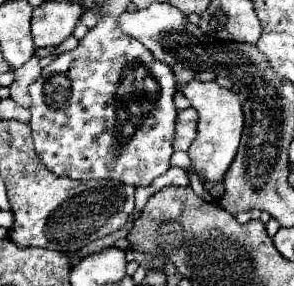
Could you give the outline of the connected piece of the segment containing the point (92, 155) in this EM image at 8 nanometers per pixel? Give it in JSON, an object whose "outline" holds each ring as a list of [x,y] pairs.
{"outline":[[[98,21],[98,25],[80,39],[74,51],[56,57],[48,67],[44,67],[38,81],[30,85],[30,95],[34,149],[56,177],[112,179],[132,187],[148,187],[156,177],[170,169],[178,115],[174,105],[174,71],[170,65],[154,59],[140,41],[122,33],[116,21]]]}

